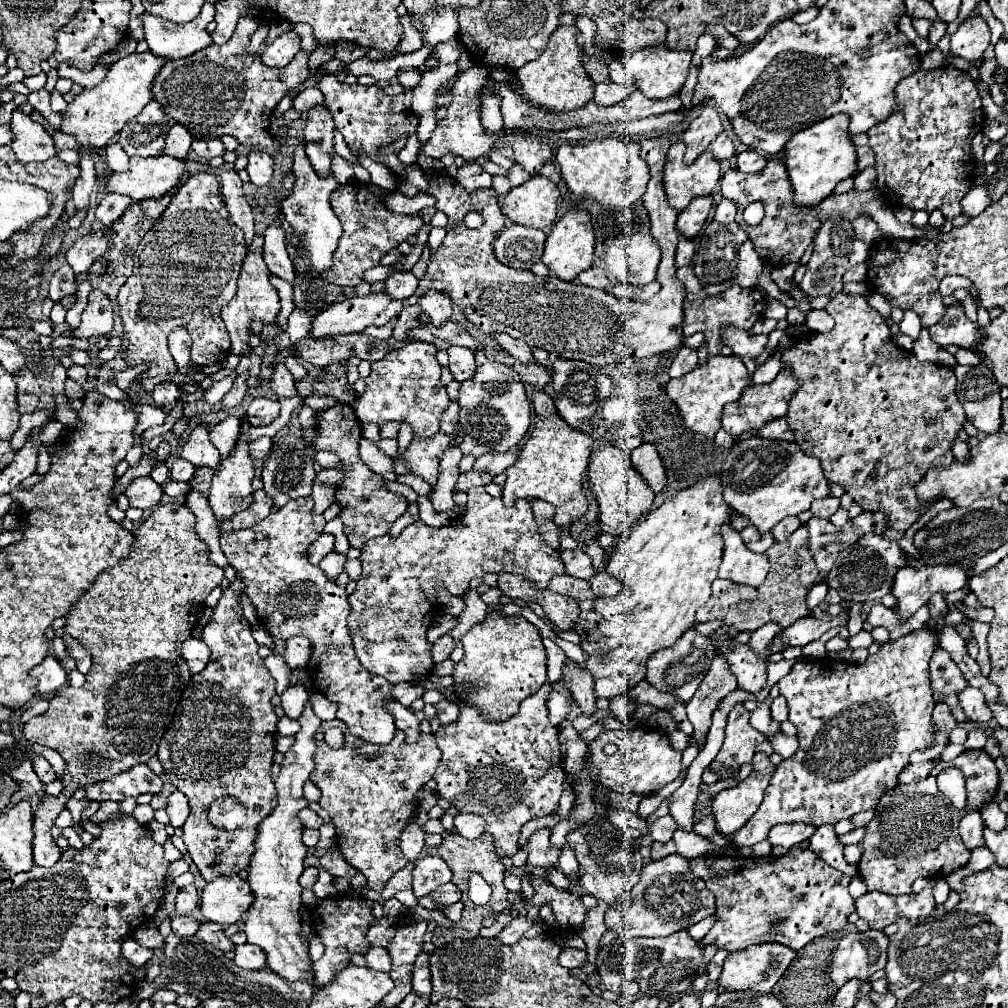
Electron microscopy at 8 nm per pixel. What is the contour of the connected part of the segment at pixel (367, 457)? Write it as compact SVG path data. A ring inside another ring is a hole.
M361 438L361 442L359 442L359 454L361 454L361 460L375 474L379 474L385 480L395 480L397 474L395 474L395 468L393 468L393 458L387 456L385 452L381 452L371 440Z

